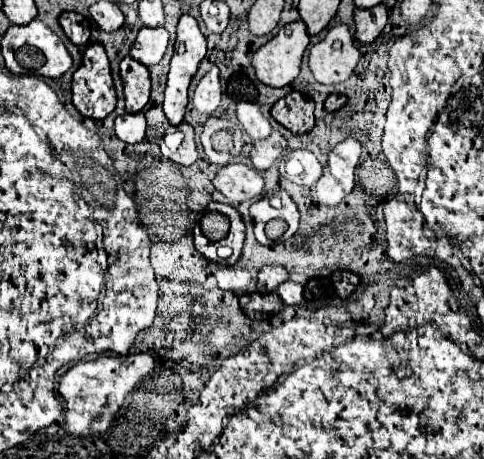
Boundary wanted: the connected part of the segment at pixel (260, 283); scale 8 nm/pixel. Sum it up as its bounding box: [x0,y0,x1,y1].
[257,267,289,293]

